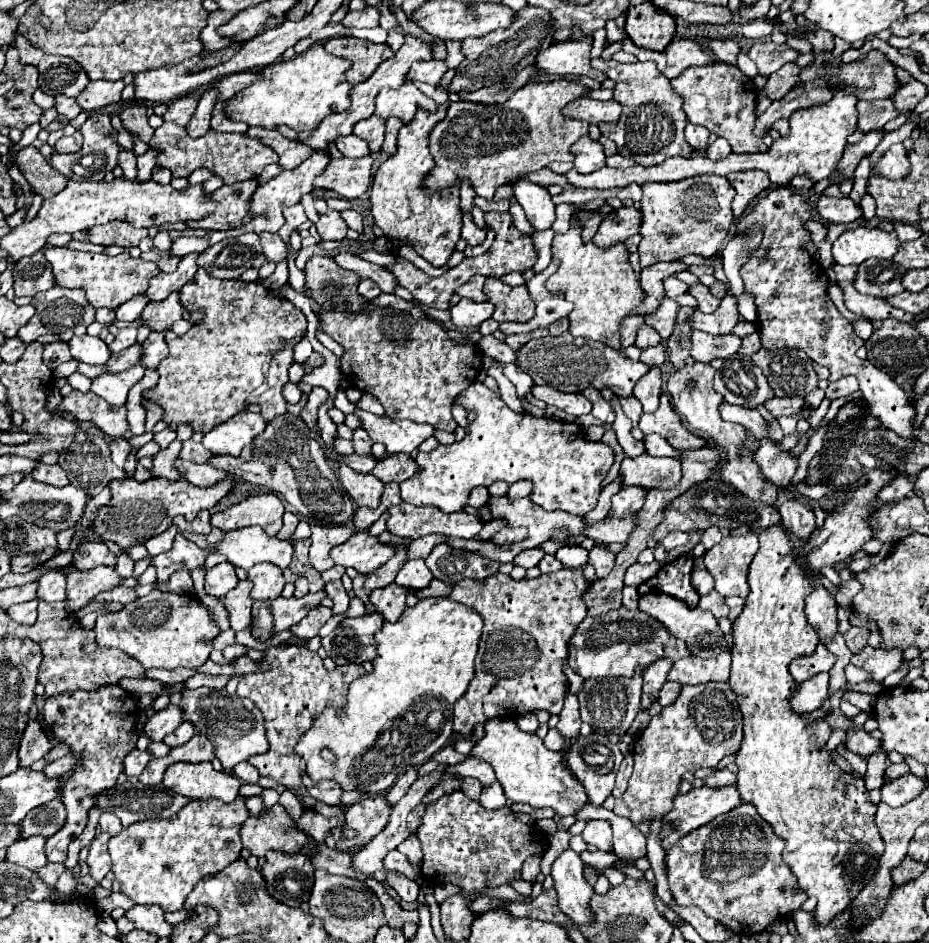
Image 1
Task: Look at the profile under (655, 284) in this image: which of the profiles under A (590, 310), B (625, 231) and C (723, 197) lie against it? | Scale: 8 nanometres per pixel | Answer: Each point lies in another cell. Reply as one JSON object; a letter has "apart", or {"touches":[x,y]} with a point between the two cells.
{"A":{"touches":[643,291]},"B":"apart","C":{"touches":[658,262]}}

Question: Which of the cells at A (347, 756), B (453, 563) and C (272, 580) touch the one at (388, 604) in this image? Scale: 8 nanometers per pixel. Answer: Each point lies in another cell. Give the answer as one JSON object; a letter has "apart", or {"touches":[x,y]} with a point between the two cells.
{"A":{"touches":[397,620]},"B":"apart","C":"apart"}

